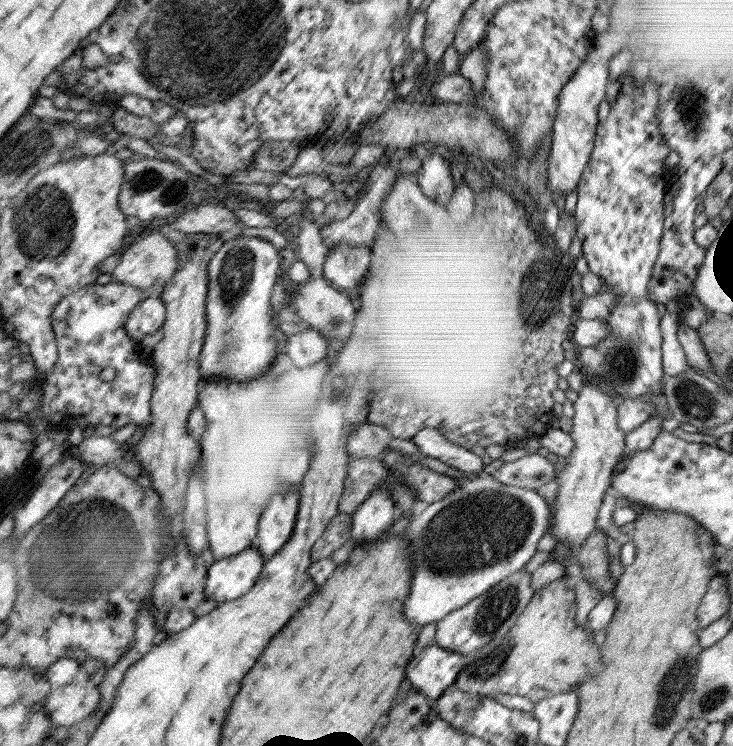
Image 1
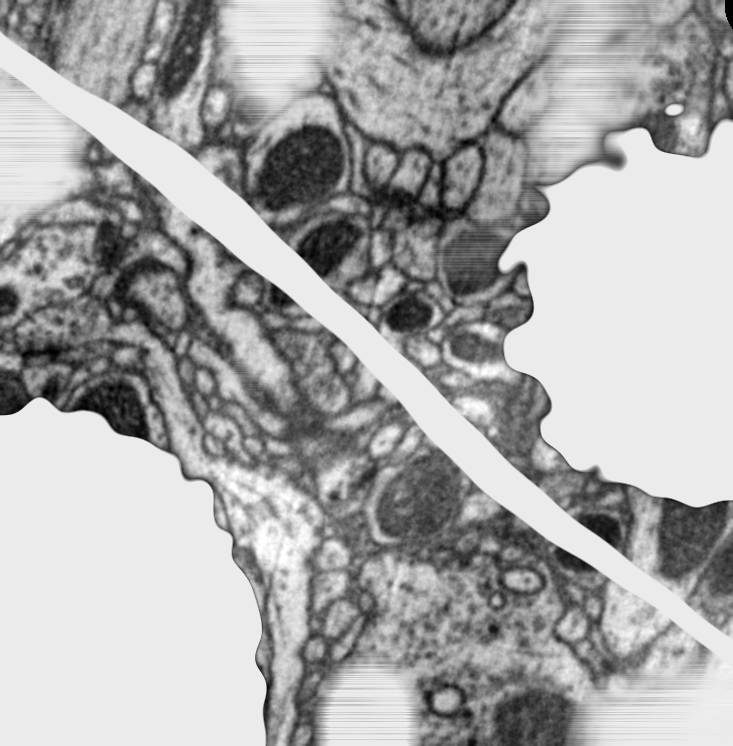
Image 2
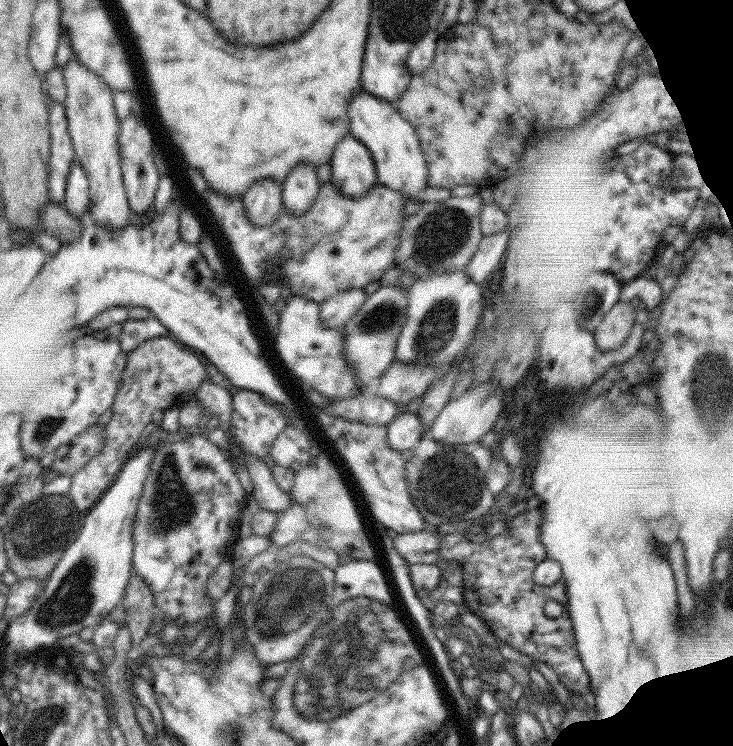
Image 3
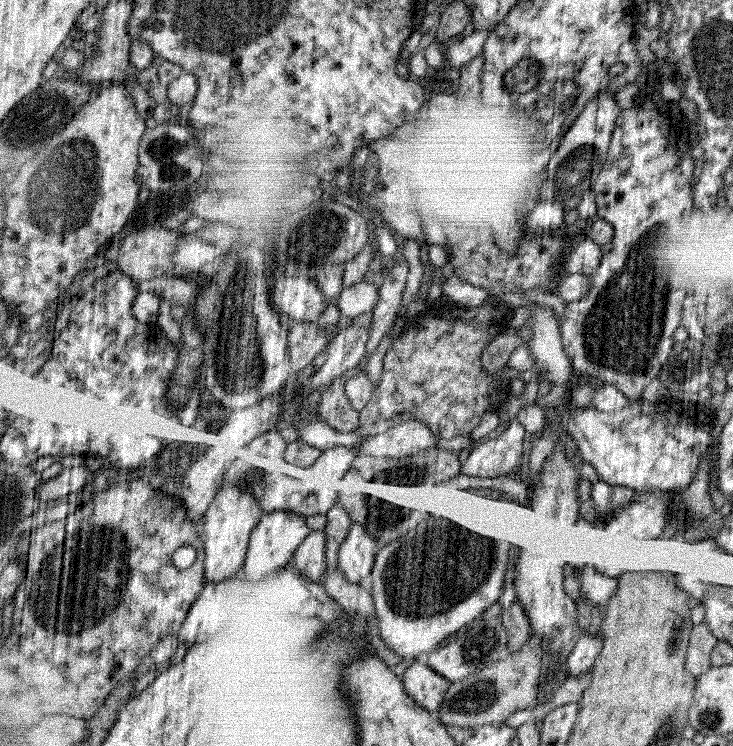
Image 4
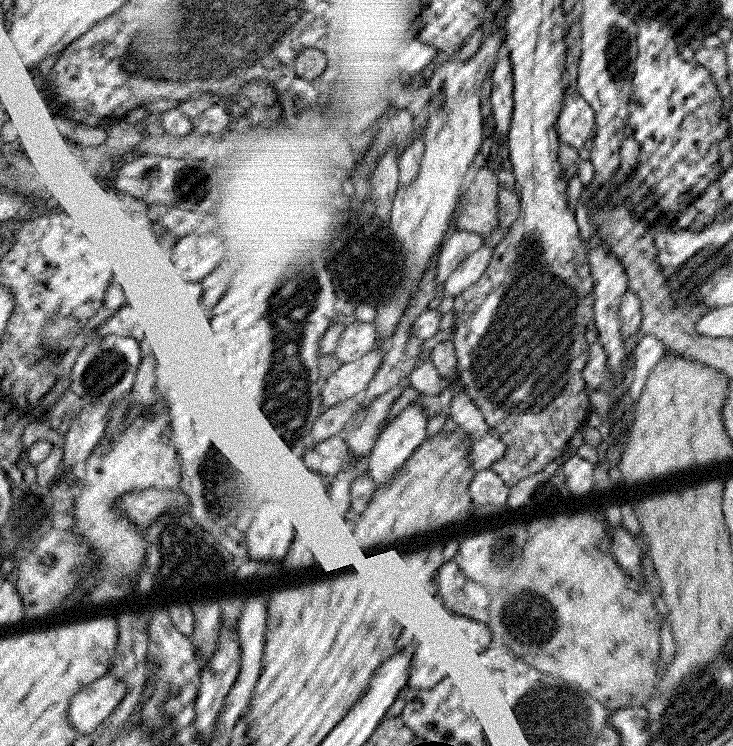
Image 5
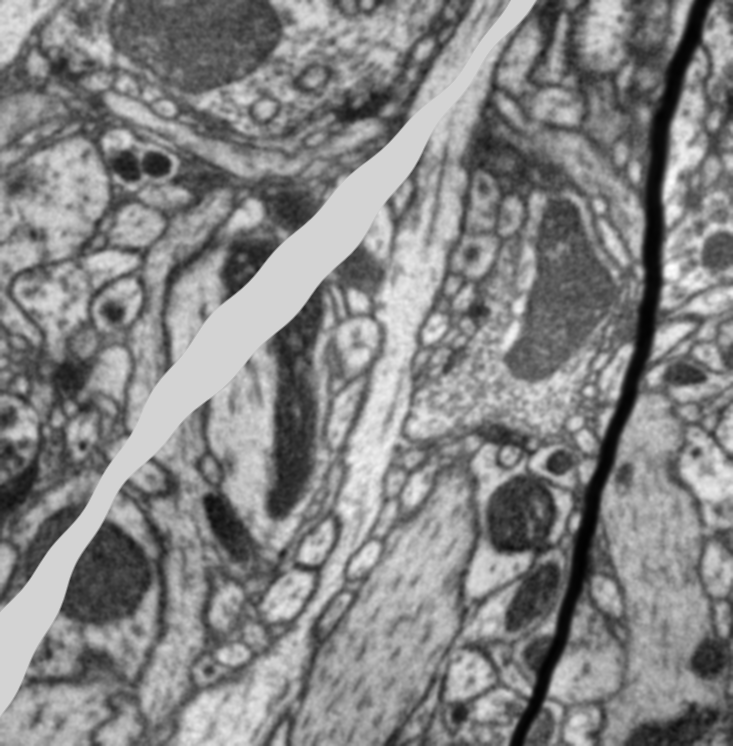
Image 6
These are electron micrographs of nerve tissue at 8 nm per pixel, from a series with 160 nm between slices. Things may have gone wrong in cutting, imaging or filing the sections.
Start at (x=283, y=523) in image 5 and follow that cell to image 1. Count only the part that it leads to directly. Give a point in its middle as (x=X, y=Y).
(x=278, y=522)

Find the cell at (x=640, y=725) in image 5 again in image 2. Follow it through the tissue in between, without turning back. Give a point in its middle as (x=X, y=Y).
(x=165, y=15)

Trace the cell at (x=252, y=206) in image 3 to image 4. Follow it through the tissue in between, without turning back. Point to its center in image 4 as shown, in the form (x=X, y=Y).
(x=355, y=557)

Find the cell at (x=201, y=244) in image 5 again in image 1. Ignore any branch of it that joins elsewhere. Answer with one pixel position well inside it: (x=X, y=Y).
(x=149, y=263)

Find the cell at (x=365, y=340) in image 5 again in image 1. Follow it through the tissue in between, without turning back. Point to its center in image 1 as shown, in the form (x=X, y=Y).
(x=329, y=312)

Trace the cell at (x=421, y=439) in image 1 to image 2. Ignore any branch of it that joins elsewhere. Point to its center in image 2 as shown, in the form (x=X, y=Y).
(x=376, y=288)

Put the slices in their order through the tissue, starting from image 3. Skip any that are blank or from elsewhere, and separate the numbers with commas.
3, 2, 4, 1, 6, 5

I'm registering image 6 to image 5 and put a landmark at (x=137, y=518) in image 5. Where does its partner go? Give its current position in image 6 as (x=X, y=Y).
(x=181, y=506)

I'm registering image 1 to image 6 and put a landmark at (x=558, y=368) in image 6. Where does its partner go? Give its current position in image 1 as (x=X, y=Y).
(x=538, y=374)

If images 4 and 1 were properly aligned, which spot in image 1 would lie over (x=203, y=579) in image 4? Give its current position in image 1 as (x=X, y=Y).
(x=207, y=567)

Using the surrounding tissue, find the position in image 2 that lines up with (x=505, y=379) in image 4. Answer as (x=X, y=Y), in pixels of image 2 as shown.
(x=215, y=382)

